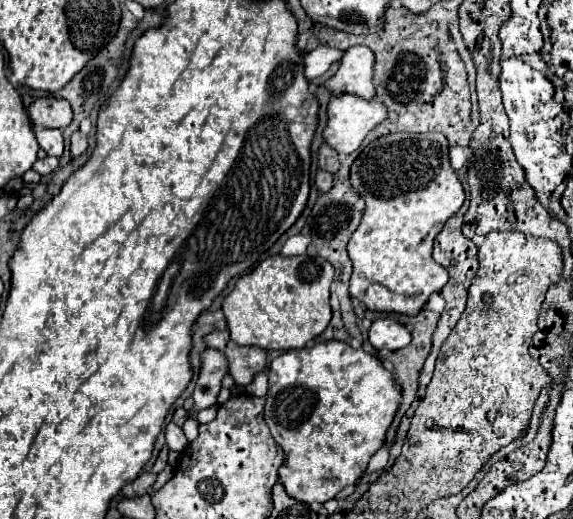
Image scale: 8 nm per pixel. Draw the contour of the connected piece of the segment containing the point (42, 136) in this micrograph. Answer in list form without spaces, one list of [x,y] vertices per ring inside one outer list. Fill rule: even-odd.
[[[37,128],[35,132],[39,146],[49,154],[49,156],[61,156],[63,154],[63,136],[59,130],[51,128]]]

